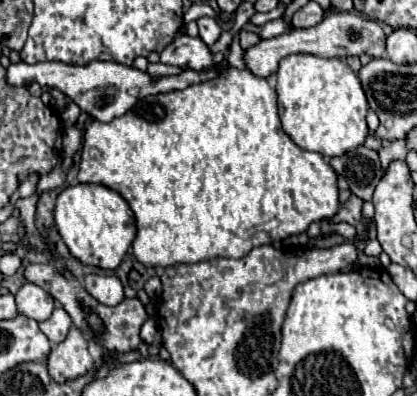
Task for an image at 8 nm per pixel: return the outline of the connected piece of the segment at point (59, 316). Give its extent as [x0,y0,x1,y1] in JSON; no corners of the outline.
[40,309,72,343]

